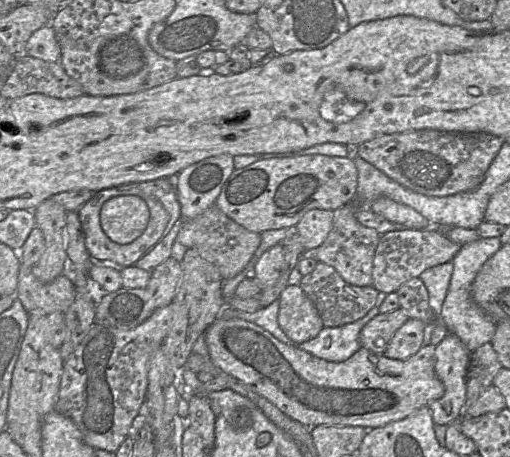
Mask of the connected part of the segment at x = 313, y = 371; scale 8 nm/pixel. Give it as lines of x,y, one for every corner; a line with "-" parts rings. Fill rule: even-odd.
217,318
204,332
208,355
223,372
247,384
290,418
308,428
318,425
360,426
374,429
398,421
440,399
445,392
435,373
435,346
422,346
413,356
396,360
361,346
349,359
330,362
276,339
262,327
238,318

